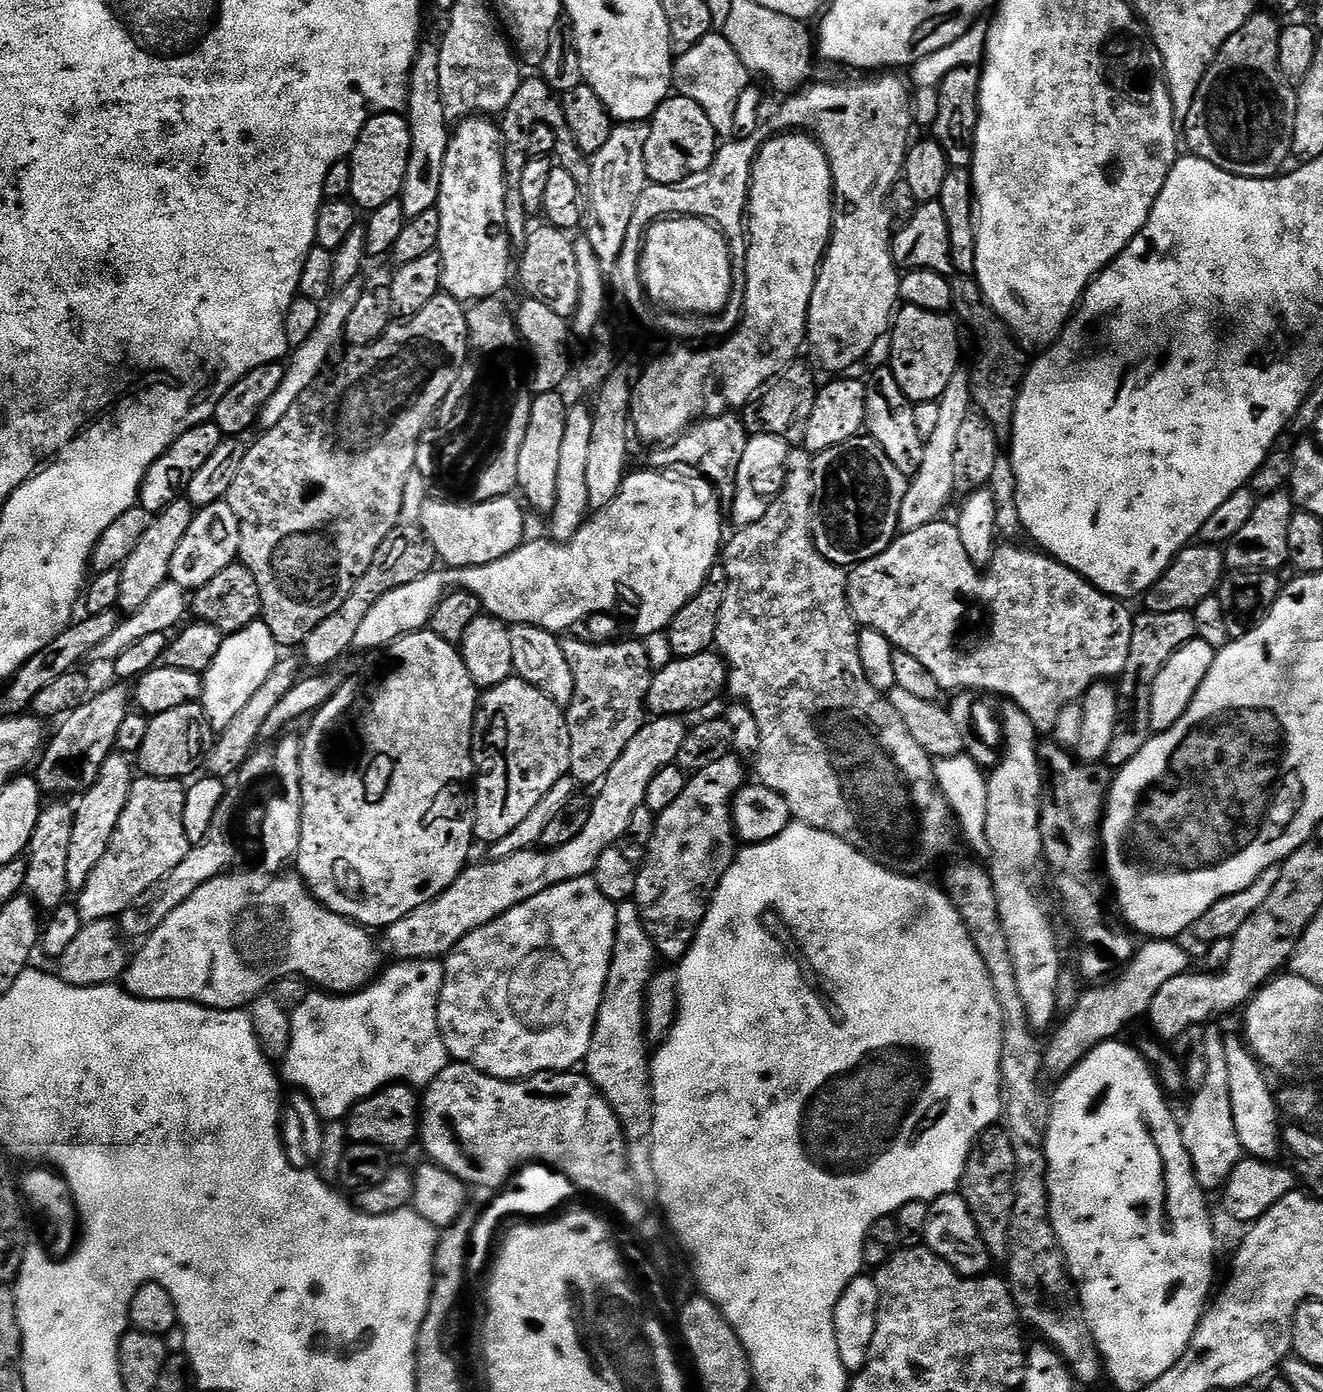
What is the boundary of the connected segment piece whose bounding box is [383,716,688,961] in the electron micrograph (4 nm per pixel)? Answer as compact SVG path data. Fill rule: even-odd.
M662 716L645 723L630 746L622 750L622 758L614 762L610 774L604 776L598 788L604 799L604 808L593 807L590 822L586 822L578 838L566 842L566 846L519 852L510 858L492 860L488 864L473 863L465 867L459 878L436 900L431 900L426 906L418 906L418 910L387 928L383 933L386 948L388 943L389 950L401 961L447 957L449 952L456 949L458 941L466 938L466 934L497 920L514 906L542 894L542 890L550 890L574 878L592 876L598 858L602 858L604 851L613 847L626 834L626 826L630 826L634 810L638 810L646 798L646 786L650 786L650 778L654 778L654 774L658 774L658 770L667 764L675 763L688 733L684 722L675 716Z

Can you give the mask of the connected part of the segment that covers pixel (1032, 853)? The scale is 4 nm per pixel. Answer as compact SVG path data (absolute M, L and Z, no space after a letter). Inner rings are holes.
M1003 701L1001 705L1006 748L1002 750L1003 756L998 765L987 777L984 839L992 856L988 869L992 876L995 897L998 898L998 910L1006 933L1006 942L1010 942L1010 958L1014 958L1014 974L1018 977L1018 990L1026 1006L1026 1014L1033 1028L1051 1029L1058 1016L1056 1003L1062 969L1056 932L1052 929L1052 920L1044 909L1044 900L1040 897L1039 886L1036 885L1040 880L1036 868L1042 868L1044 864L1040 801L1046 782L1039 757L1040 733L1034 722L1031 722L1030 716L1016 703Z

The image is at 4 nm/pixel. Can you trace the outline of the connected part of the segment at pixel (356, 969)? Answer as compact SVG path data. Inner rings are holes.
M223 874L208 880L199 888L194 890L192 894L181 905L178 905L169 916L161 922L159 926L150 936L143 941L144 949L140 953L131 957L130 963L124 969L122 977L122 987L124 991L132 996L137 996L140 1000L185 1000L191 1004L201 1004L204 1008L217 1008L219 1012L234 1012L244 1010L251 1005L252 1001L258 997L265 995L269 991L271 984L276 984L279 980L284 980L287 976L300 975L302 979L309 980L317 989L323 990L328 994L351 994L368 987L372 983L374 977L381 971L380 966L380 948L381 945L372 941L373 933L369 929L352 923L344 916L340 916L337 912L330 911L324 904L321 904L308 885L300 879L299 875L280 874L272 880L256 897L251 896L252 888L240 876L230 876L231 874Z

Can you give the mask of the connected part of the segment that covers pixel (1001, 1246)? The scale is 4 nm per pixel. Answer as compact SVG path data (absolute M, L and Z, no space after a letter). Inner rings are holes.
M1003 1127L986 1129L976 1140L968 1156L958 1191L966 1206L970 1206L970 1214L974 1214L974 1222L982 1234L982 1242L986 1242L986 1250L996 1262L1008 1259L1010 1218L1014 1214L1015 1173L1014 1146L1010 1146L1010 1138L1004 1133Z

